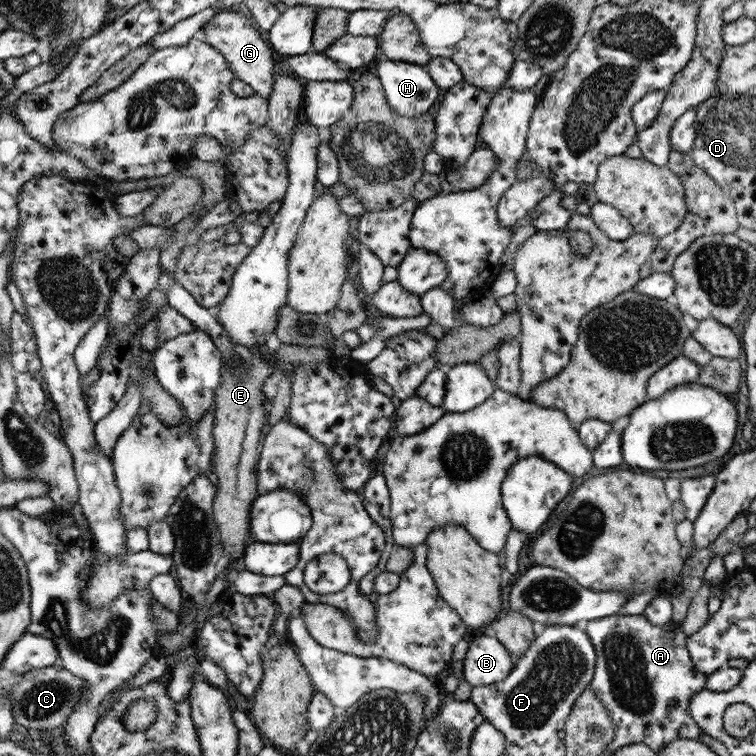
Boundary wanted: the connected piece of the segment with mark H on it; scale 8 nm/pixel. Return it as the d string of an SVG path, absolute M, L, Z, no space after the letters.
M381 58L376 66L376 76L382 83L388 104L406 118L426 114L440 98L440 87L434 83L426 68L418 64Z

